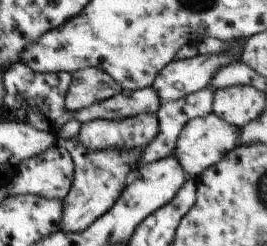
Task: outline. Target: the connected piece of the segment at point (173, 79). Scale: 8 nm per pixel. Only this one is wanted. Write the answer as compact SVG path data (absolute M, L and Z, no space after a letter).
M234 40L240 41L240 46L232 46L232 48L226 48L226 52L218 52L218 54L198 54L194 58L189 58L186 60L174 60L169 62L165 67L162 67L162 70L158 73L158 76L154 79L152 83L152 88L156 91L156 94L161 98L162 101L170 102L175 101L180 98L184 98L184 96L188 96L188 94L192 94L198 92L200 89L210 87L212 82L212 78L214 78L214 74L220 70L220 68L224 68L224 66L228 66L230 62L238 62L240 61L240 56L242 56L242 52L244 52L244 44L246 44L246 40Z

